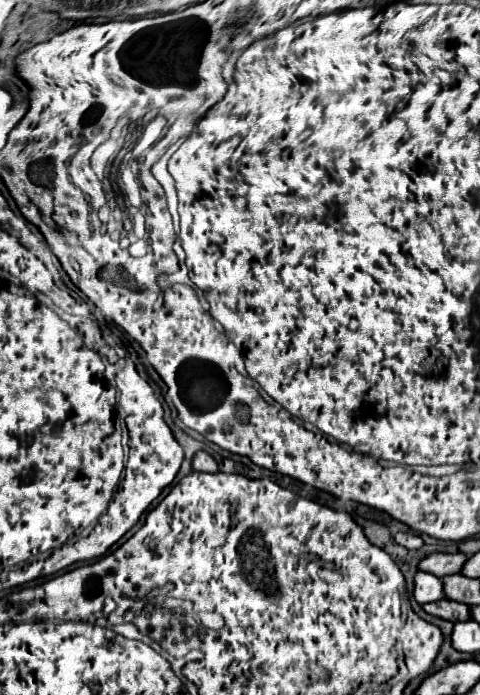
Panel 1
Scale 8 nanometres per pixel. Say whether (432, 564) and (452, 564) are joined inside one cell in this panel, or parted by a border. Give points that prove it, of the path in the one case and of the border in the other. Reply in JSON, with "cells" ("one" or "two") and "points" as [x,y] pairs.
{"cells":"one","points":[[439,568]]}

